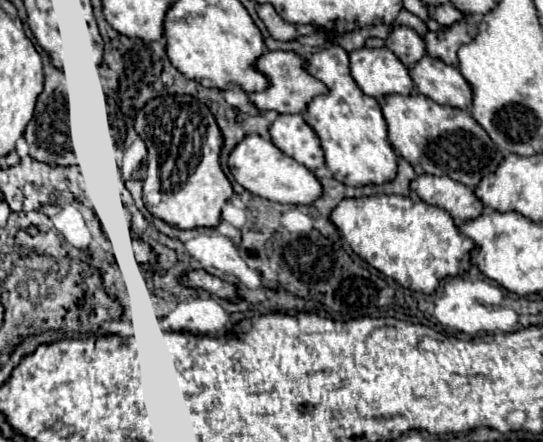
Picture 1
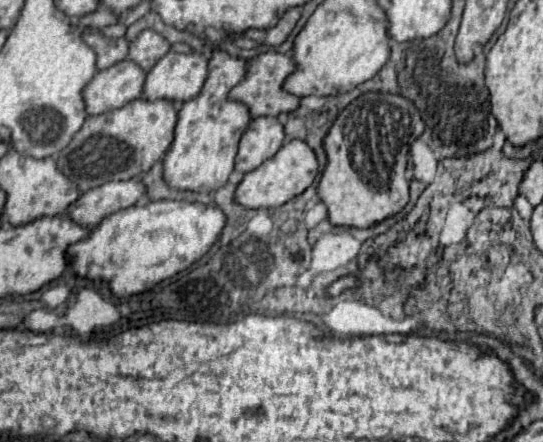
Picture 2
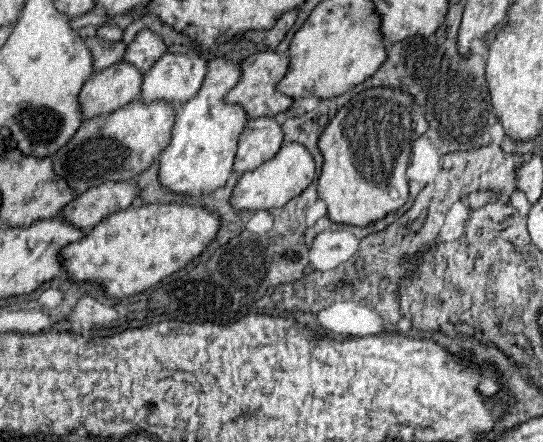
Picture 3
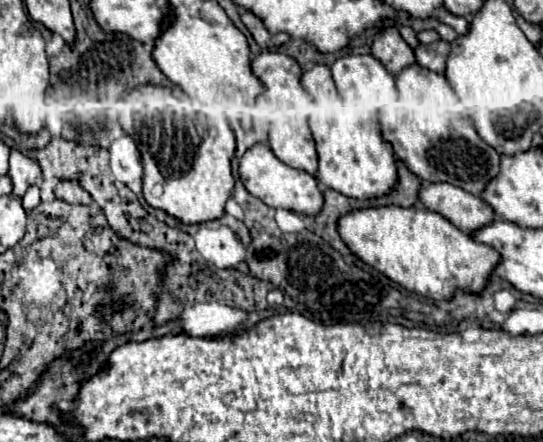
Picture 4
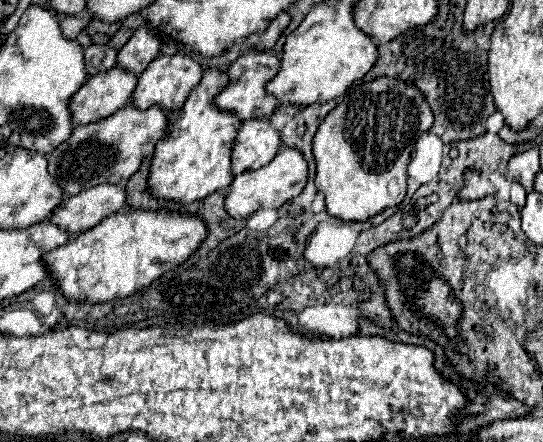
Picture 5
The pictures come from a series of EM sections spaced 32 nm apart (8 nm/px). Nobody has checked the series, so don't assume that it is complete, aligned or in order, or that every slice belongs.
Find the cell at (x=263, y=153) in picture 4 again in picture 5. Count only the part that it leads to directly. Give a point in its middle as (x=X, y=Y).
(x=271, y=186)

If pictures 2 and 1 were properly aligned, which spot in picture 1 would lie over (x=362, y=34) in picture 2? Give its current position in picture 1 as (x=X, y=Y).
(x=197, y=31)

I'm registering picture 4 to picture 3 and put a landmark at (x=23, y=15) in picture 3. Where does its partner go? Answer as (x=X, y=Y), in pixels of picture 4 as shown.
(x=511, y=15)

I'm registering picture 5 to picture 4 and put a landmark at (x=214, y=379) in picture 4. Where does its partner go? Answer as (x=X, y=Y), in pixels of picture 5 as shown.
(x=336, y=379)

